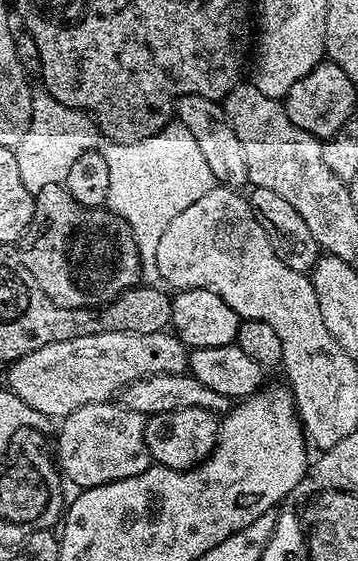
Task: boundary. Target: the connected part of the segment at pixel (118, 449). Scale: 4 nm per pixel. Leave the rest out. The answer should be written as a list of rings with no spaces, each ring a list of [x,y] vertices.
[[[114,401],[85,404],[85,408],[77,408],[77,412],[73,412],[69,417],[62,419],[58,426],[57,465],[62,477],[70,485],[72,482],[75,488],[100,486],[117,480],[125,480],[129,476],[137,476],[141,472],[145,472],[153,464],[151,453],[147,447],[147,422],[144,415],[124,413]]]

